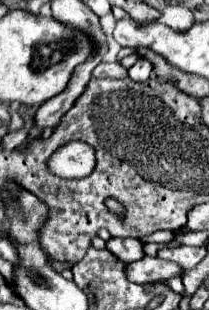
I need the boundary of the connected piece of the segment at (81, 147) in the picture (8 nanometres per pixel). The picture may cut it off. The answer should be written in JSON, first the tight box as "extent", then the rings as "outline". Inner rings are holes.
{"extent":[46,141,96,179],"outline":[[[72,141],[56,149],[46,167],[52,175],[62,179],[84,179],[96,167],[96,151],[84,141]]]}

